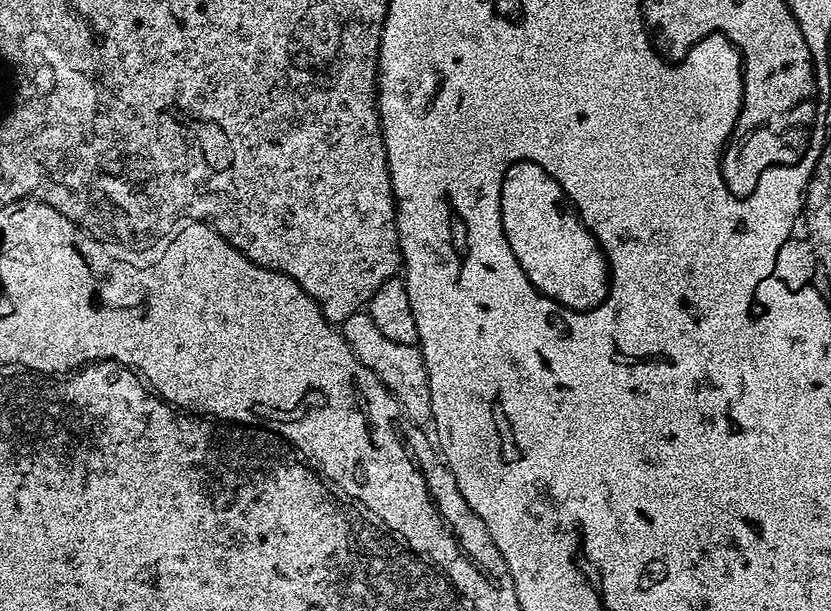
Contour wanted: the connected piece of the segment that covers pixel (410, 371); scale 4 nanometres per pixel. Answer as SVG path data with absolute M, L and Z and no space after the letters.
M361 310L350 314L342 325L344 340L350 346L350 350L372 373L386 386L388 393L400 404L400 410L409 425L428 424L432 418L430 406L430 382L426 378L426 366L424 359L416 344L403 344L393 342L386 338L378 326L374 326L374 318L370 318L367 310Z

